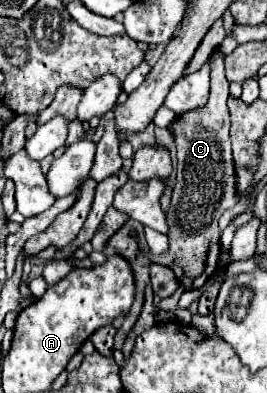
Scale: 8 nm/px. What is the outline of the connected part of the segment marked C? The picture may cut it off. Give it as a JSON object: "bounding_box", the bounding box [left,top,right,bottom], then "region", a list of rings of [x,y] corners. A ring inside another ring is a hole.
{"bounding_box":[151,52,237,290],"region":[[[215,52],[211,56],[211,94],[203,108],[189,110],[177,116],[169,128],[177,144],[177,184],[171,196],[171,208],[167,212],[169,222],[169,252],[163,256],[151,256],[151,262],[169,266],[179,284],[185,290],[195,290],[209,280],[217,270],[217,260],[221,254],[217,226],[223,212],[237,204],[235,194],[235,172],[231,158],[231,116],[227,110],[229,82],[225,78],[225,56]],[[223,112],[227,112],[227,124],[223,124]]]}

